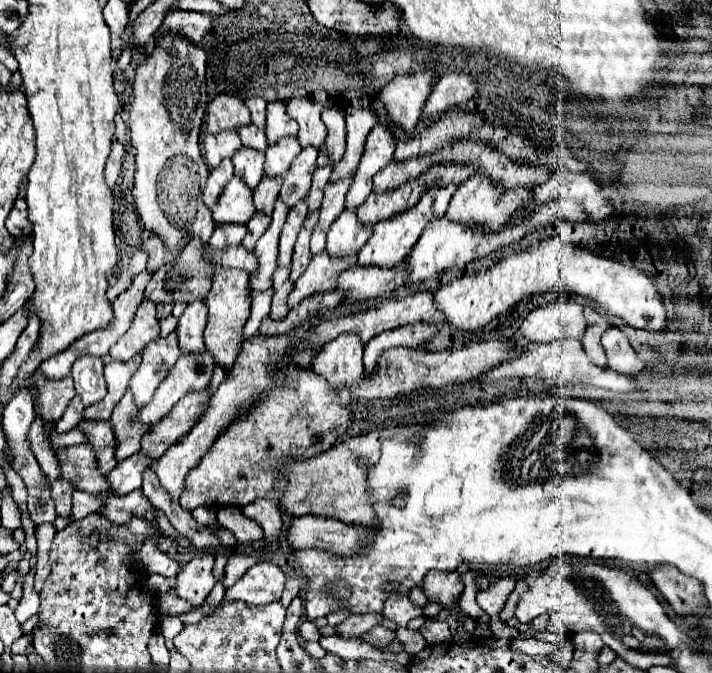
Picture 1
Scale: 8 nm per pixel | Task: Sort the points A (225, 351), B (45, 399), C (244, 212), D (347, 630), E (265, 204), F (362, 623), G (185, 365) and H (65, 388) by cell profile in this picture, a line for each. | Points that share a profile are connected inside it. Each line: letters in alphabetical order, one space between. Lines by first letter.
A
B H
C
D F
E
G

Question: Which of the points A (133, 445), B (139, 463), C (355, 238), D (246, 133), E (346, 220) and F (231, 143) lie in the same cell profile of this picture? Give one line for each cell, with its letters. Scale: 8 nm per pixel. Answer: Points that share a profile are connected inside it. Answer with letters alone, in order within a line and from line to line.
A
B
C E
D
F

